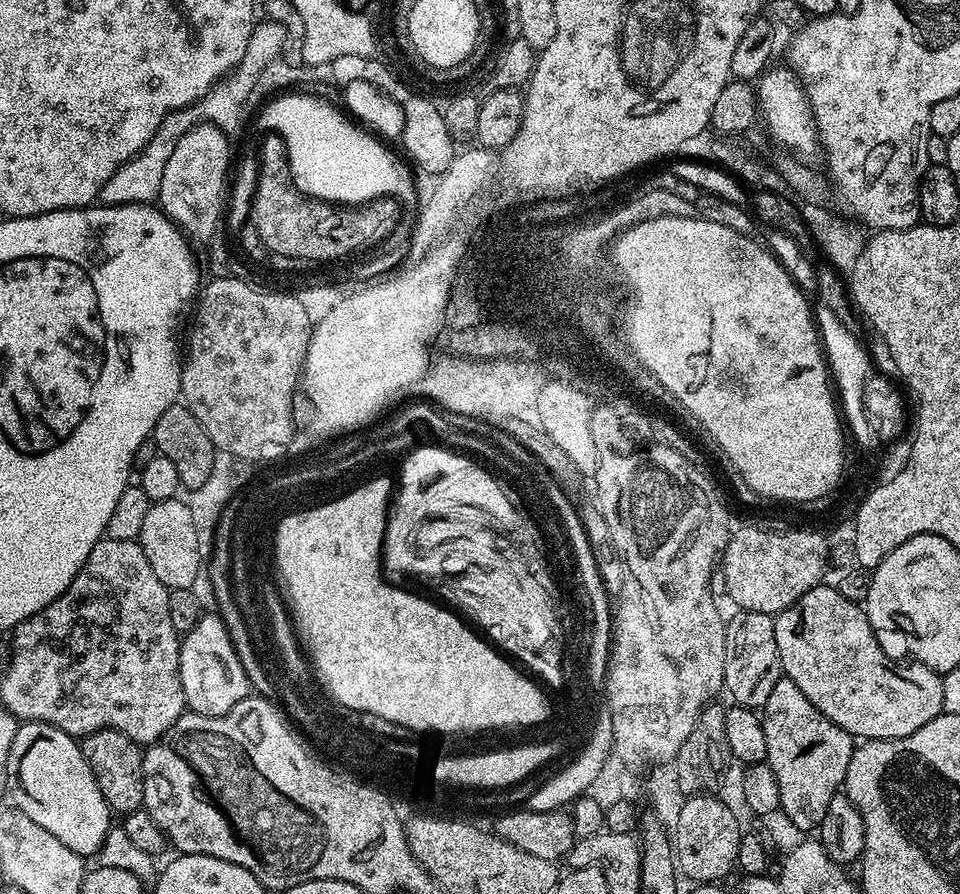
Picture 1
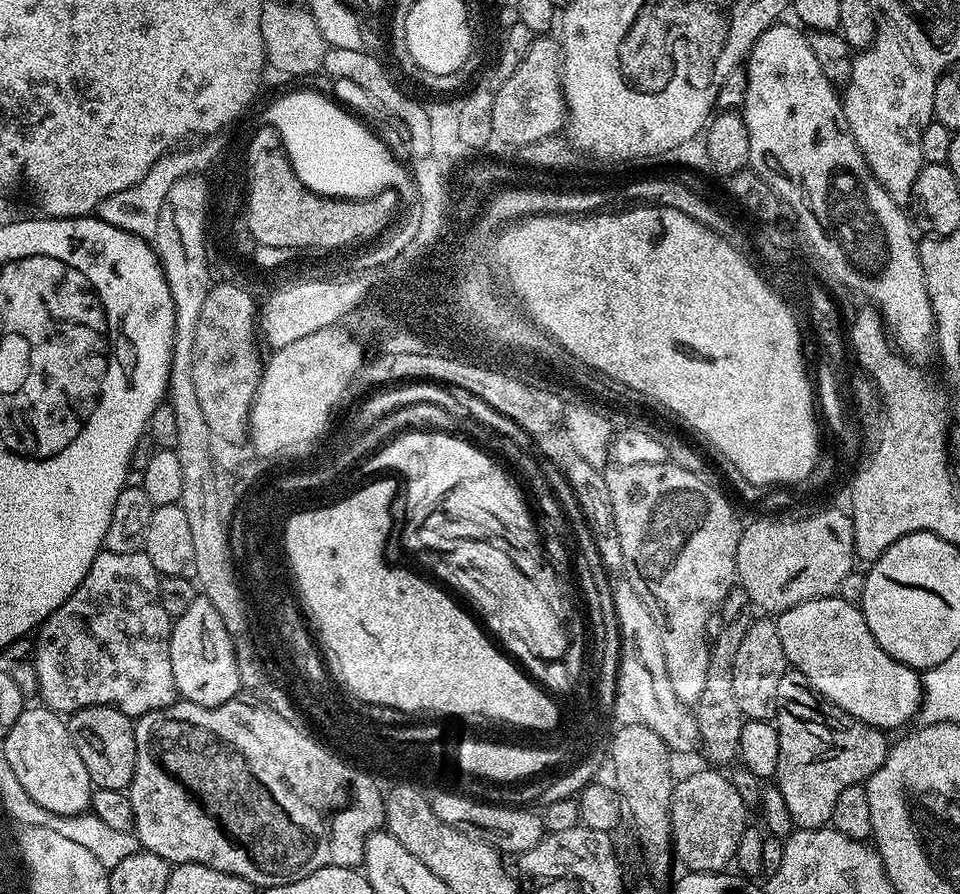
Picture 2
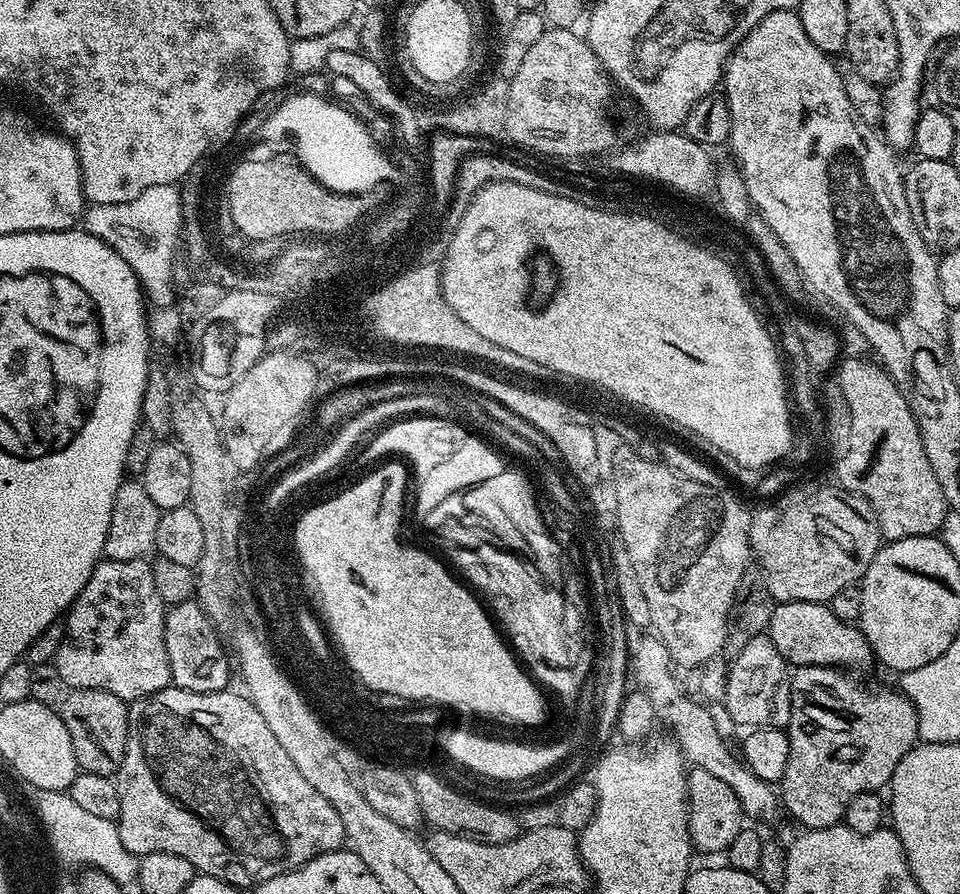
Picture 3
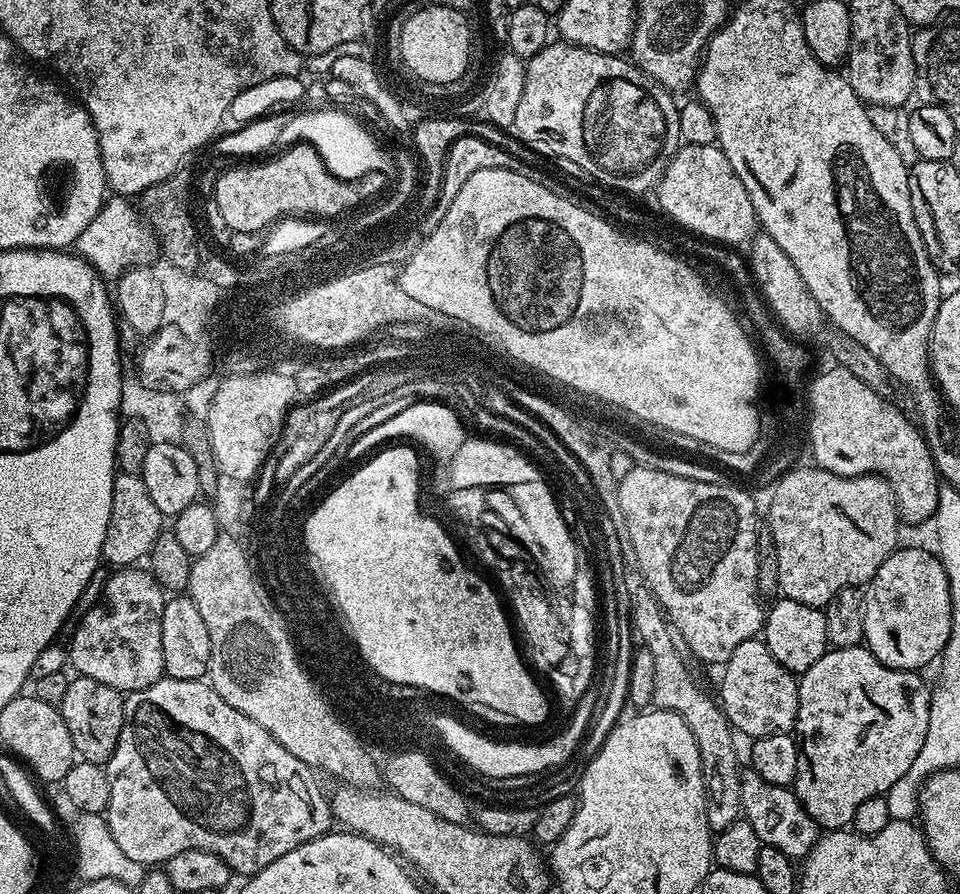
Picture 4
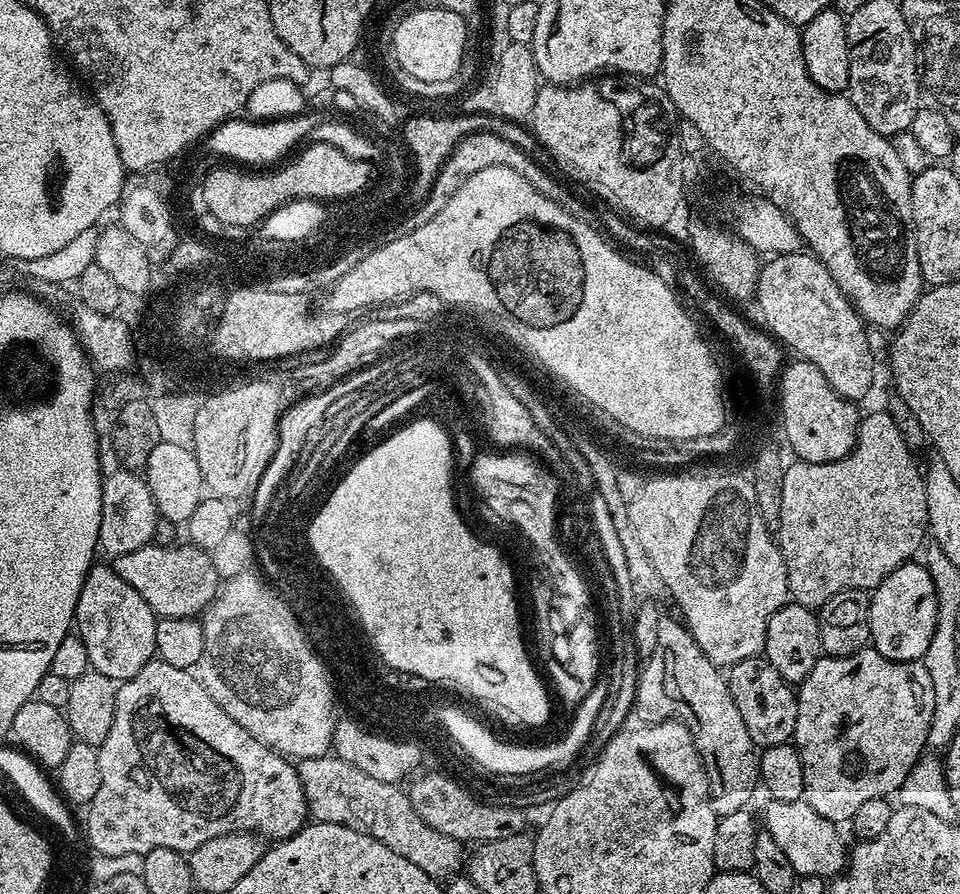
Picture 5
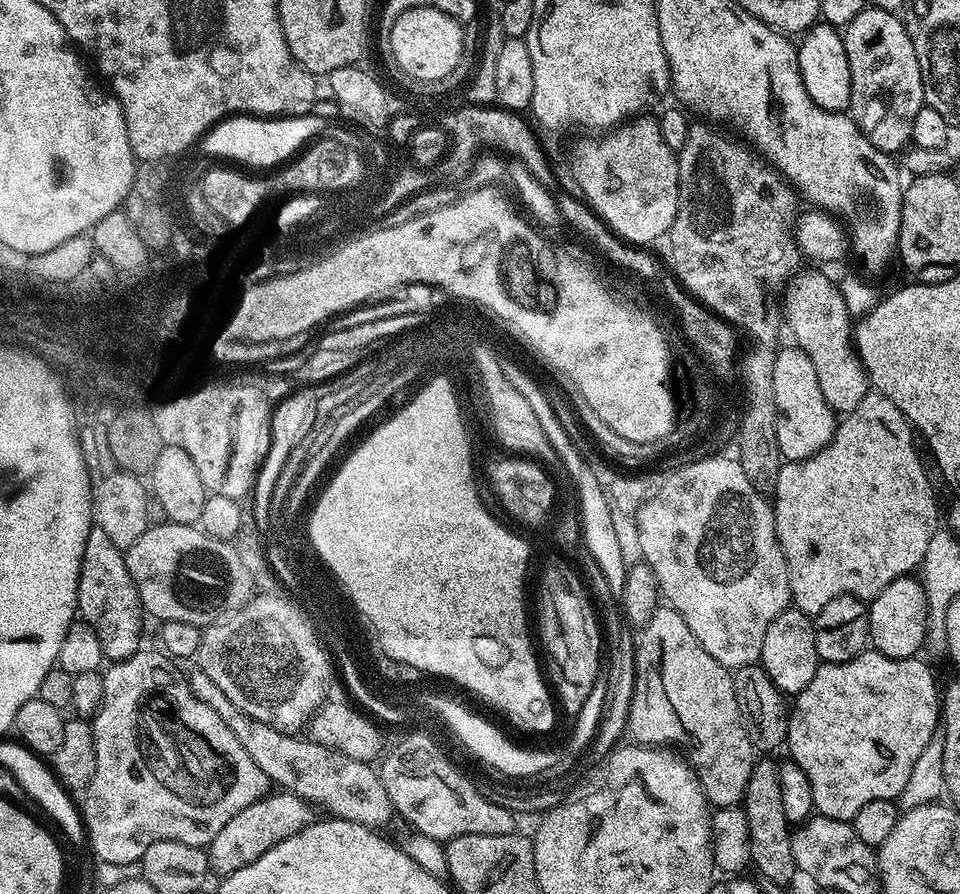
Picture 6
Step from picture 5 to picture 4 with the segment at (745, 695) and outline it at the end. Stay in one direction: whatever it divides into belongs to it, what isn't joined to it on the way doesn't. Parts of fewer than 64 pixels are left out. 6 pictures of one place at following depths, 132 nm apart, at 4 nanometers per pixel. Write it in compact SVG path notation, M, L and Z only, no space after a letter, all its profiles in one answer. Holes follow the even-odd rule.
M753 638L742 642L734 654L722 665L720 676L720 696L718 703L724 710L724 717L732 725L737 733L740 732L747 738L765 736L766 734L782 734L783 732L792 732L796 726L796 715L798 714L798 690L800 685L797 677L793 673L786 671L770 654L770 650L764 644L763 639Z

